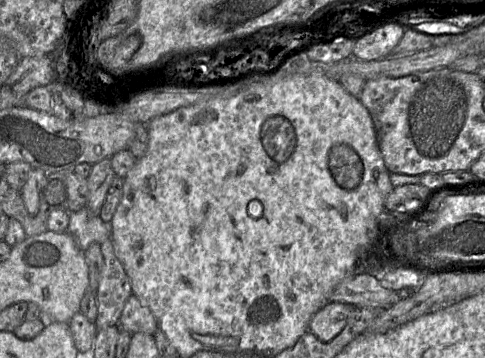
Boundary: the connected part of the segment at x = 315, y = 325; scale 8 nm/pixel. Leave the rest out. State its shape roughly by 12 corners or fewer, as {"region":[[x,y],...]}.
{"region":[[328,303],[308,330],[323,342],[343,330],[354,307]]}

